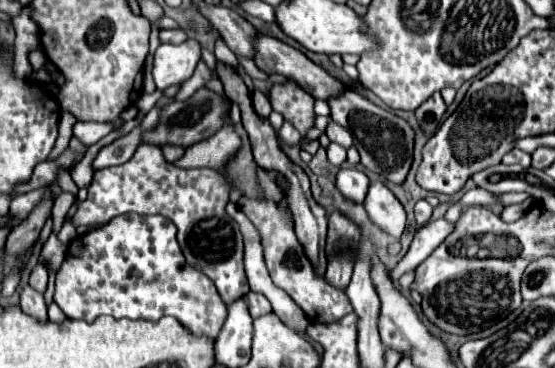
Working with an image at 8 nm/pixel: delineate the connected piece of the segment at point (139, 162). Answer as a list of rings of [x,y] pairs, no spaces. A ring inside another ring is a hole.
[[[141,144],[129,162],[95,170],[87,192],[87,200],[79,204],[72,217],[75,226],[107,224],[111,218],[127,212],[161,214],[177,226],[177,242],[185,260],[213,280],[225,304],[249,292],[243,270],[243,236],[237,222],[225,212],[229,188],[215,170],[177,168],[163,158],[159,146]]]

